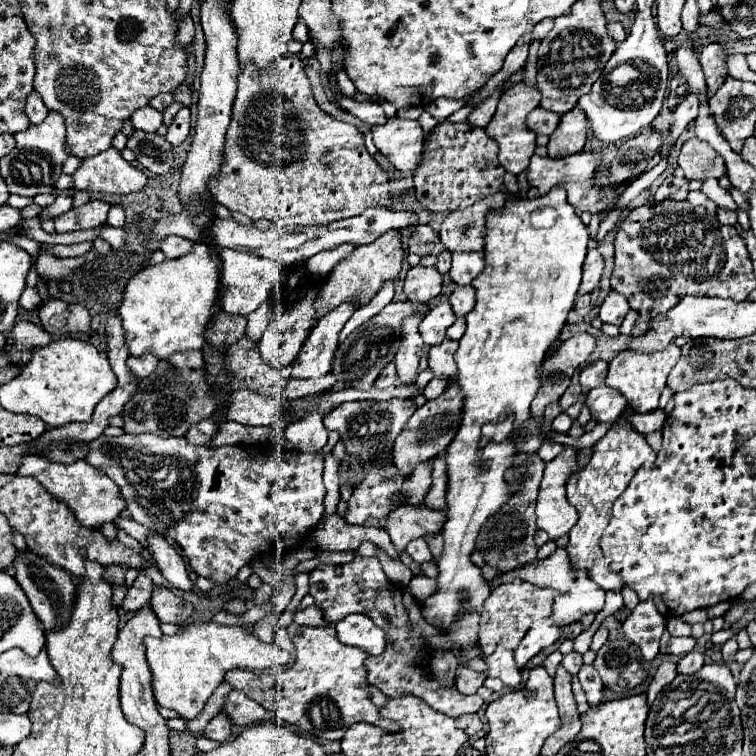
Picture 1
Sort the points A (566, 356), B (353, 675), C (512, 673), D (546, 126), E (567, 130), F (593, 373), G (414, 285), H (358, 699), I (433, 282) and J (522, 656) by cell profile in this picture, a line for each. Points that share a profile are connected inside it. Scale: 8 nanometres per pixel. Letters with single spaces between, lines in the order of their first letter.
A
B H
C
D
E
F
G I
J

